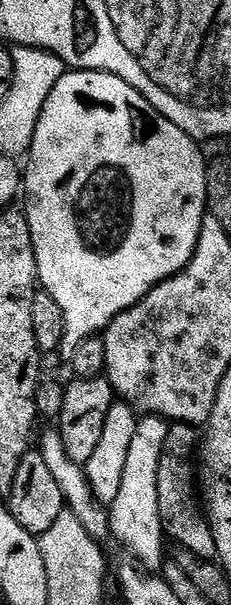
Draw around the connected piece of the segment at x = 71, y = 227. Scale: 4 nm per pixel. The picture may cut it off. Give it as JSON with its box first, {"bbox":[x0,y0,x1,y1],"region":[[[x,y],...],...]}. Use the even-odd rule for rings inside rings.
{"bbox":[23,70,207,359],"region":[[[74,70],[66,72],[43,104],[38,127],[35,128],[34,142],[27,153],[27,165],[23,170],[23,194],[29,197],[23,202],[27,220],[31,224],[31,240],[35,244],[35,260],[39,268],[37,281],[40,289],[49,294],[63,308],[65,335],[60,353],[66,359],[75,356],[76,349],[89,338],[96,338],[127,308],[139,304],[147,292],[151,292],[160,282],[174,278],[191,260],[197,247],[201,225],[207,213],[205,201],[205,171],[207,158],[201,155],[198,143],[183,128],[175,128],[167,116],[163,116],[142,94],[135,92],[127,80],[114,74],[104,74],[102,70]]]}

